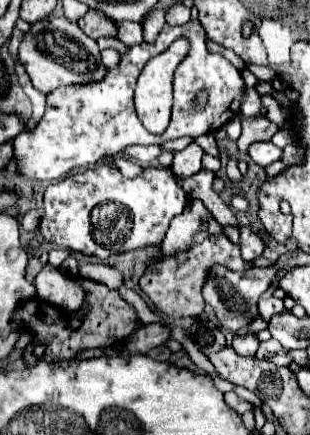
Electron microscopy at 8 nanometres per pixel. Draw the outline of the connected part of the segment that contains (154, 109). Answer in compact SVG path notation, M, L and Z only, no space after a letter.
M179 38L166 50L162 52L160 56L152 58L140 78L138 78L138 86L136 86L136 112L138 112L138 118L140 122L144 124L144 128L148 132L154 132L154 134L160 134L166 130L168 122L170 122L170 106L172 106L172 74L176 70L176 66L180 64L180 60L188 54L190 44L186 38Z

